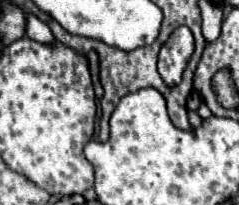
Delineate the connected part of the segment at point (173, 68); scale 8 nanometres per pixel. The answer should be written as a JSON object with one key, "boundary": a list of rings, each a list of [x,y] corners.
{"boundary":[[[179,26],[169,36],[167,44],[163,44],[163,48],[159,52],[159,74],[163,76],[163,80],[169,88],[177,86],[181,82],[185,64],[189,62],[193,48],[195,48],[195,40],[187,26]]]}

